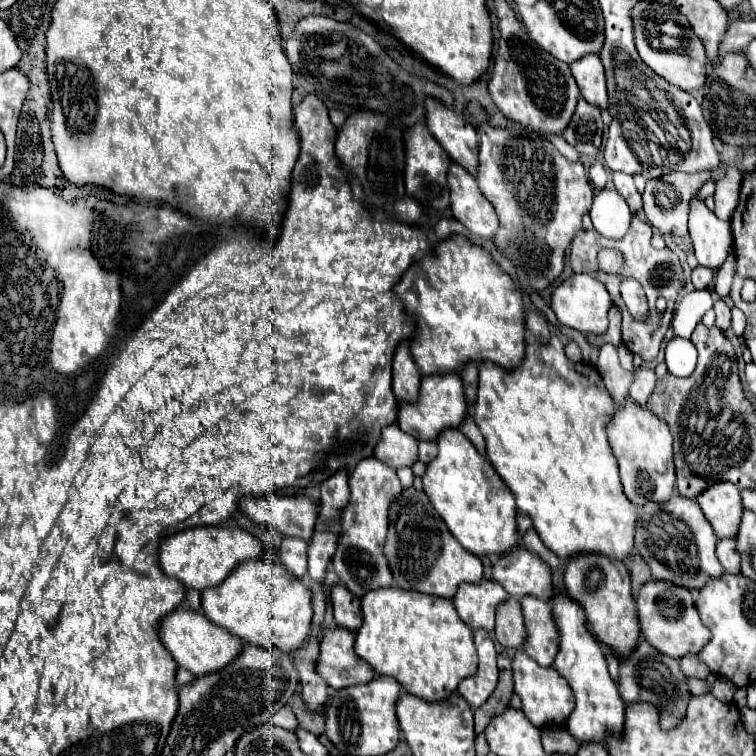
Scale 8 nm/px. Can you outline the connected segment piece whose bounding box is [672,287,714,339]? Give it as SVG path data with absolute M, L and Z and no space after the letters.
M708 287L684 295L684 299L676 305L674 319L672 319L674 337L688 339L692 335L694 327L702 321L704 313L708 309L712 309L712 305L714 305L714 297Z

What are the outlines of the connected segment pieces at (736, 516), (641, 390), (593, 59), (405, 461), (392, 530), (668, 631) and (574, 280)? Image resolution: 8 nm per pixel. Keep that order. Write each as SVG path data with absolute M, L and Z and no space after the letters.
M718 481L718 485L710 485L706 493L700 493L696 497L696 503L700 505L720 539L736 535L742 517L740 491L736 485L730 485L728 481Z
M642 367L642 369L636 369L634 371L634 383L630 387L630 399L638 405L646 405L650 393L654 391L654 385L656 385L656 373L654 369L648 369L648 367Z
M586 55L570 65L574 79L578 81L580 95L594 107L606 109L608 97L606 97L606 79L604 79L604 67L598 55Z
M388 425L382 429L382 437L374 447L374 457L384 461L390 467L404 467L418 461L416 439L408 433L402 433L398 425Z
M414 487L404 489L390 505L390 517L388 517L388 537L384 543L384 553L390 565L390 571L394 575L394 585L400 589L410 589L410 591L420 591L420 593L430 593L438 597L452 599L456 593L456 587L462 581L468 583L480 583L482 581L482 561L480 557L474 557L474 553L466 553L454 537L450 537L450 531L446 529L446 523L442 517L438 517L436 509L430 505L428 497L422 491L416 491Z
M652 579L640 587L636 597L636 609L638 609L638 621L644 639L650 645L654 645L660 653L678 659L686 653L698 653L710 641L710 631L700 621L692 595L686 587L672 585L670 581Z
M576 273L576 275L564 279L560 285L556 285L556 289L552 291L552 297L550 297L550 307L556 313L558 323L562 323L566 327L582 331L584 335L604 333L608 327L606 313L612 307L612 299L608 295L606 287L598 279L594 279L586 273L580 273L580 275Z

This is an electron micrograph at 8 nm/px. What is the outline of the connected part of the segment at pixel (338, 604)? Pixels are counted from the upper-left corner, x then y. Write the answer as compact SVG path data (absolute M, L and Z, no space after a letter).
M332 585L330 599L332 599L332 609L334 609L334 621L336 621L336 625L346 627L350 631L356 631L362 625L360 599L354 597L342 585Z

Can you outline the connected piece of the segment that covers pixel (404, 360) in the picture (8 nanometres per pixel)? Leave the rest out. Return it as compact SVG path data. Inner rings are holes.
M402 341L394 353L392 367L392 389L398 401L414 401L418 399L420 387L420 371L414 365L414 359L408 351L408 343Z

